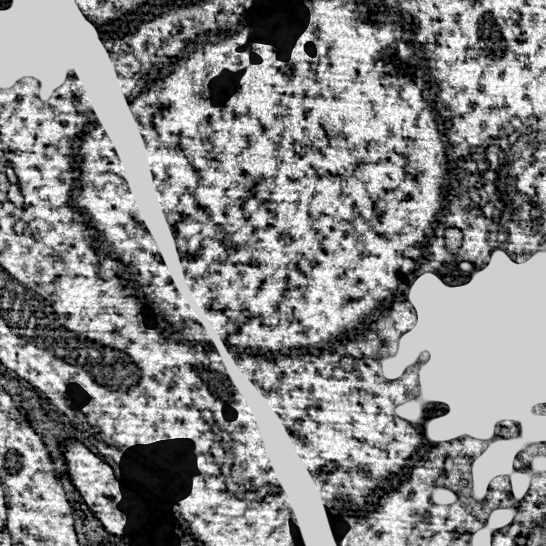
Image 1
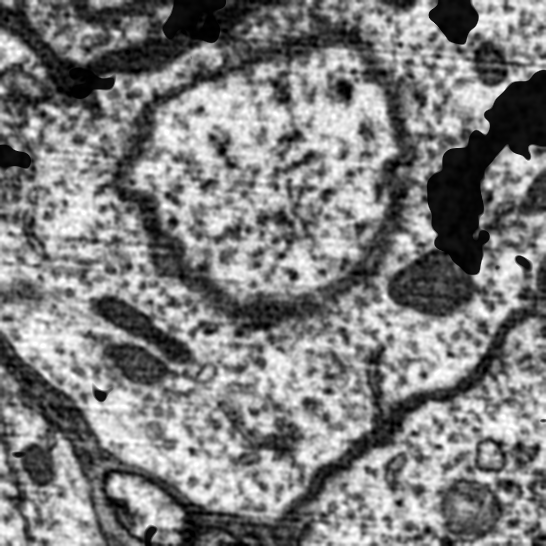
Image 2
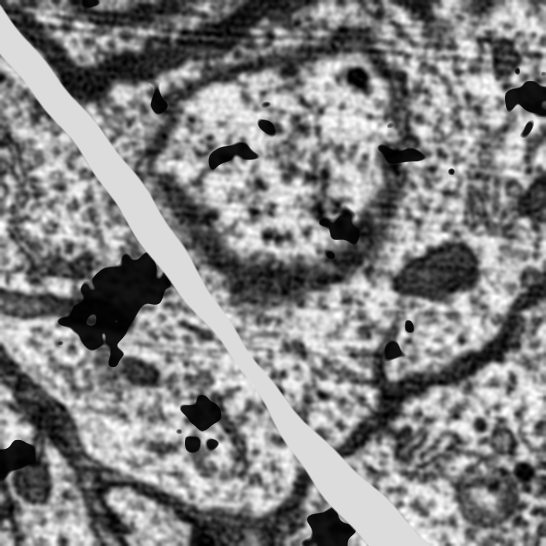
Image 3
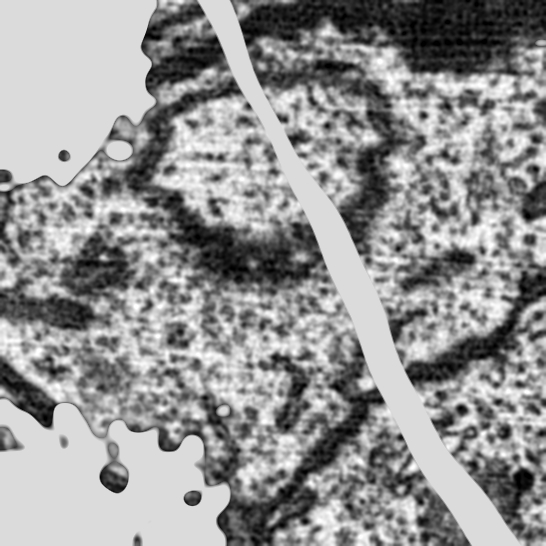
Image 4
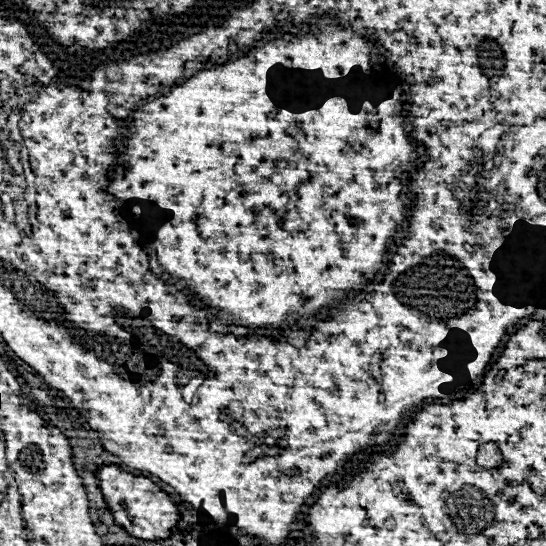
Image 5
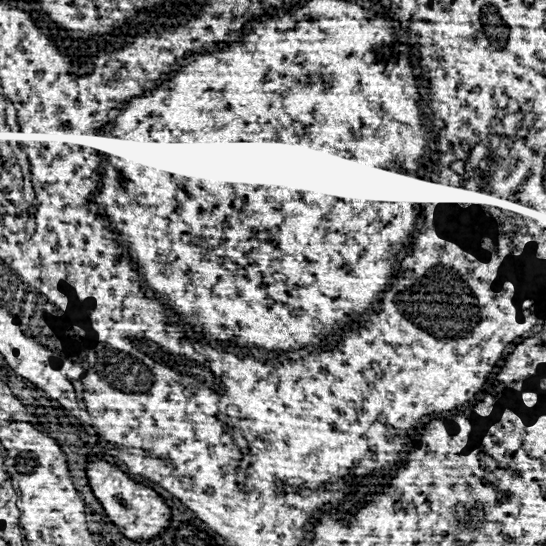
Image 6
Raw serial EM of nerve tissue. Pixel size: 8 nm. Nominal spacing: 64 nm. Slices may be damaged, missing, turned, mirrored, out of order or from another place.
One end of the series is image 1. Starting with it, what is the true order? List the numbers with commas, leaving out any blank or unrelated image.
1, 6, 5, 2, 3, 4

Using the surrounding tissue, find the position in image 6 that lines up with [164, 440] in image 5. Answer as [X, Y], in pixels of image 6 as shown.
[163, 446]

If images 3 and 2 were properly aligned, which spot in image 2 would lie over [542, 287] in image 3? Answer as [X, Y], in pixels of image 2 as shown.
[531, 297]

